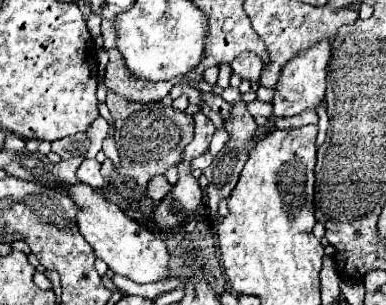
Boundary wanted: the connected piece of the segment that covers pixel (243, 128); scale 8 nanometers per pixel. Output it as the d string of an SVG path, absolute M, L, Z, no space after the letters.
M243 101L233 103L233 117L225 121L225 131L229 133L227 145L219 151L219 155L215 155L213 163L203 169L203 175L205 175L207 181L209 181L209 185L207 185L205 191L207 191L207 205L209 205L209 209L211 209L213 221L219 221L219 219L221 219L219 213L217 213L217 205L219 205L221 199L227 199L227 197L231 195L231 191L235 189L235 185L237 185L237 181L239 181L239 175L241 175L241 169L243 169L243 165L245 165L245 161L247 161L249 149L255 147L255 143L259 141L259 137L255 135L257 123L255 123L255 119L247 113Z

